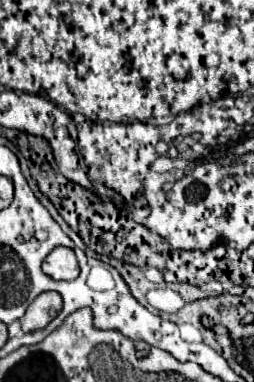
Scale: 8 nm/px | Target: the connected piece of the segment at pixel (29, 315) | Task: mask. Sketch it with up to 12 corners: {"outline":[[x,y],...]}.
{"outline":[[58,292],[40,294],[20,320],[24,332],[42,330],[62,310]]}

